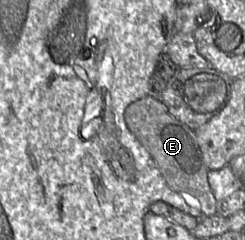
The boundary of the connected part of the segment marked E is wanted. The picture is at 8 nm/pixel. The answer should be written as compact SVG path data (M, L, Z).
M150 93L127 105L123 116L126 129L149 152L167 185L196 198L203 217L217 214L217 200L208 183L209 170L203 161L195 131L170 114L157 94Z

